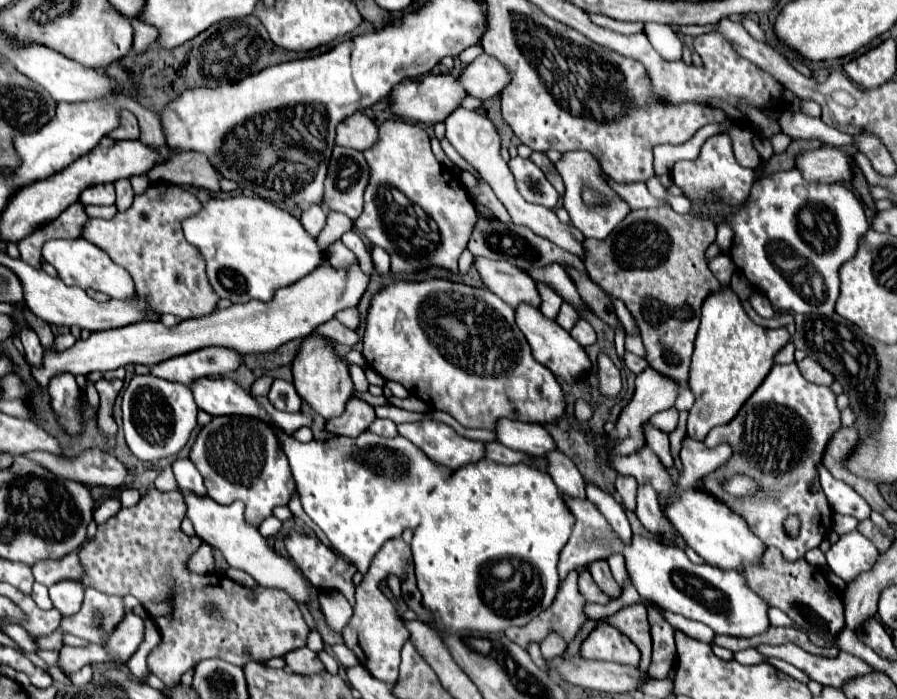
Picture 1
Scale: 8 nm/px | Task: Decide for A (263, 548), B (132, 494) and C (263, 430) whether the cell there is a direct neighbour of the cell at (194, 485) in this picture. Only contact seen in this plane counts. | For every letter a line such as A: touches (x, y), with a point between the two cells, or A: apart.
A: touches (191, 490)
B: apart
C: touches (199, 472)

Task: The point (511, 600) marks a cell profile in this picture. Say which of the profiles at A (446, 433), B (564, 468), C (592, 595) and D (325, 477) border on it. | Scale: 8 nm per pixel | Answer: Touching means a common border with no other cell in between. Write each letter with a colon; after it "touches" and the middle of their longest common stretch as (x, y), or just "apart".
A: touches (469, 462)
B: touches (554, 482)
C: apart
D: touches (427, 494)

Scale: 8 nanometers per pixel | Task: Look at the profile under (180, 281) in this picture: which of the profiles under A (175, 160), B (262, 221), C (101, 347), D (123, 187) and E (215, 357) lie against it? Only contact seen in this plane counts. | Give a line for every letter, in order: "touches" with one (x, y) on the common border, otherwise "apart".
A: touches (167, 182)
B: touches (199, 251)
C: touches (199, 315)
D: touches (129, 207)
E: apart

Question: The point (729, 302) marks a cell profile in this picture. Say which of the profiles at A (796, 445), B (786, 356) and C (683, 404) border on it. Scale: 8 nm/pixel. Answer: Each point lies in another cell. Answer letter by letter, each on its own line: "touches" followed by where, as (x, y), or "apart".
A: touches (743, 404)
B: touches (779, 350)
C: touches (693, 396)

